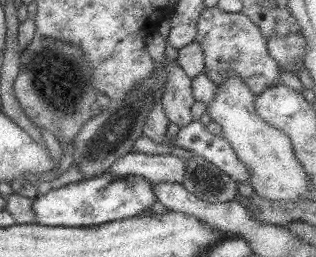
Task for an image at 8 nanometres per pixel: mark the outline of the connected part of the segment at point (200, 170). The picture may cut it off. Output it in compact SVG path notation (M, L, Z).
M197 155L187 157L184 165L185 175L181 186L192 196L211 203L232 201L238 186L227 174Z

